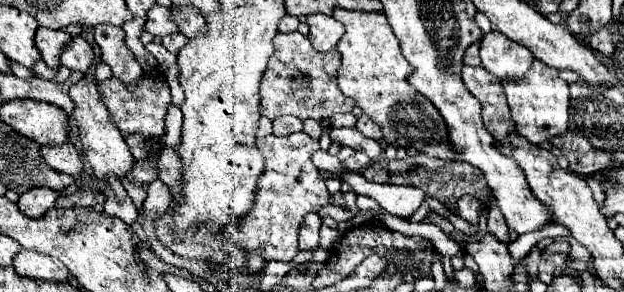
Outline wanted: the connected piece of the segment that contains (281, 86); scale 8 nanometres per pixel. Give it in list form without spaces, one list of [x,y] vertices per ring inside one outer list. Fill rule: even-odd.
[[[289,32],[289,34],[277,34],[275,36],[275,52],[269,58],[269,66],[261,78],[261,116],[267,116],[269,120],[275,120],[285,114],[293,114],[299,120],[323,120],[331,118],[333,114],[339,112],[351,112],[355,106],[353,100],[343,96],[343,92],[337,88],[337,68],[341,66],[341,54],[337,50],[329,52],[317,52],[309,38],[305,38],[299,32]],[[293,68],[301,68],[311,78],[311,86],[307,90],[297,90],[293,92],[289,88],[289,78],[293,78]]]

